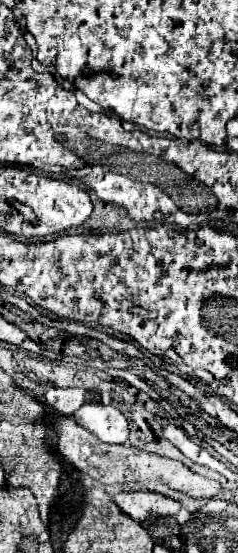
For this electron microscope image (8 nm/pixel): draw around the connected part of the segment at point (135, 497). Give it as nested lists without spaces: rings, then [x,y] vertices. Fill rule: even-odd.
[[[123,491],[113,495],[113,501],[123,513],[139,523],[157,515],[175,515],[181,509],[179,501],[155,491]]]

